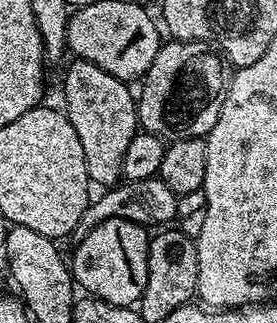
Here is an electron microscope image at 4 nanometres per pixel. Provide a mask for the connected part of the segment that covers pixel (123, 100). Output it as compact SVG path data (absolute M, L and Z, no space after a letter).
M74 58L71 61L66 68L66 77L62 80L63 86L66 87L65 114L72 126L76 126L80 146L84 146L84 162L88 166L91 185L113 186L123 179L122 163L124 154L128 151L128 142L132 142L132 138L140 130L135 93L130 93L131 85L127 81L108 74L108 70L100 70L100 66L87 60Z

